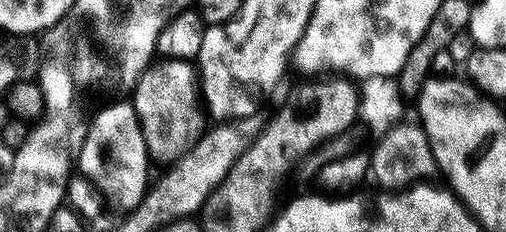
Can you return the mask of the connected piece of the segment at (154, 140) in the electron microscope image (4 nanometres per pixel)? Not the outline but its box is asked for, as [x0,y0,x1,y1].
[130,59,201,163]

